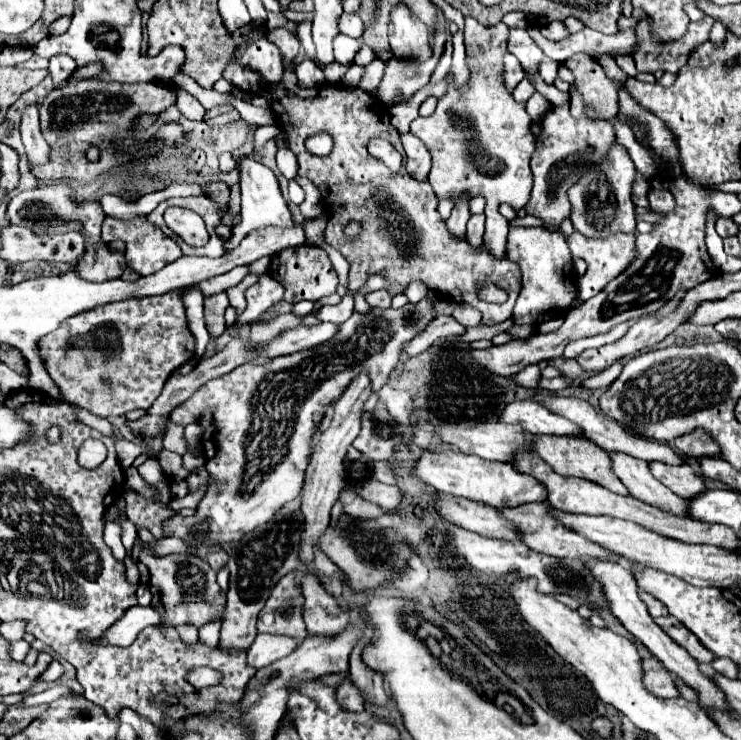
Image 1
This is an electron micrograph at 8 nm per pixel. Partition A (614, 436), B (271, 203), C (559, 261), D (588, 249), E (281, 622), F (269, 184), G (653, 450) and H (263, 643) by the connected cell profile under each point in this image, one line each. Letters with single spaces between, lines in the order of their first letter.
A G
B F
C
D
E
H

